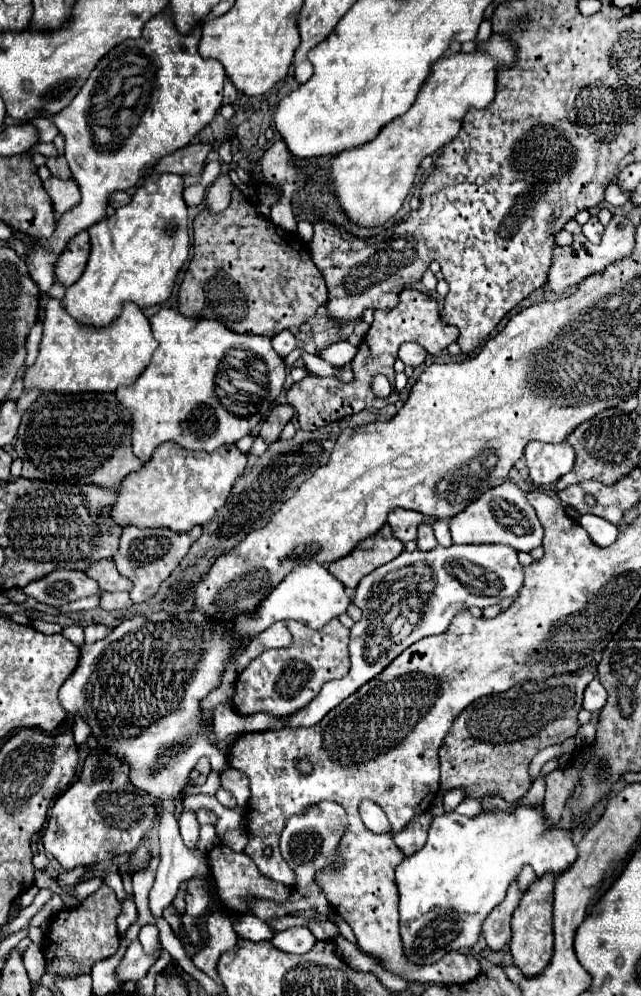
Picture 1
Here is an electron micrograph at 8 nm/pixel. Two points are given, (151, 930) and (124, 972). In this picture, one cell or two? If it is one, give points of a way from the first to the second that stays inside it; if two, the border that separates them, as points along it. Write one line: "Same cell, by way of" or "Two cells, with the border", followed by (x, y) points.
Two cells, with the border (138, 940), (142, 944), (143, 950), (150, 957), (156, 957)

